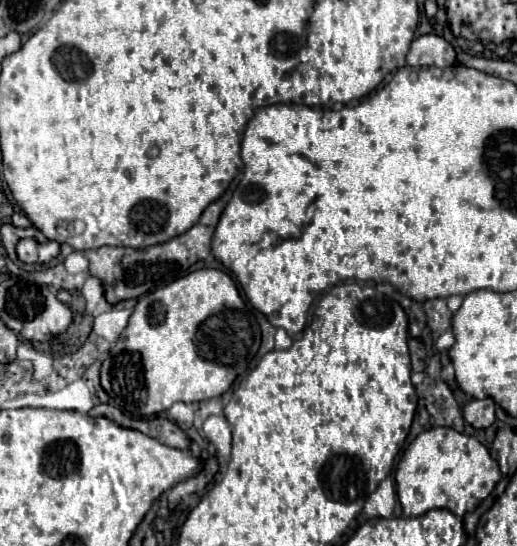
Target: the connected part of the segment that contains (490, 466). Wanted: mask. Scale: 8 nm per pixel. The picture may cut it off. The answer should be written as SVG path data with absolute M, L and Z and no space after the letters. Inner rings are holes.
M453 428L423 430L407 446L395 470L397 496L404 516L421 516L433 508L447 508L463 518L493 492L499 478L499 464L491 458L488 447L475 436L459 434Z

